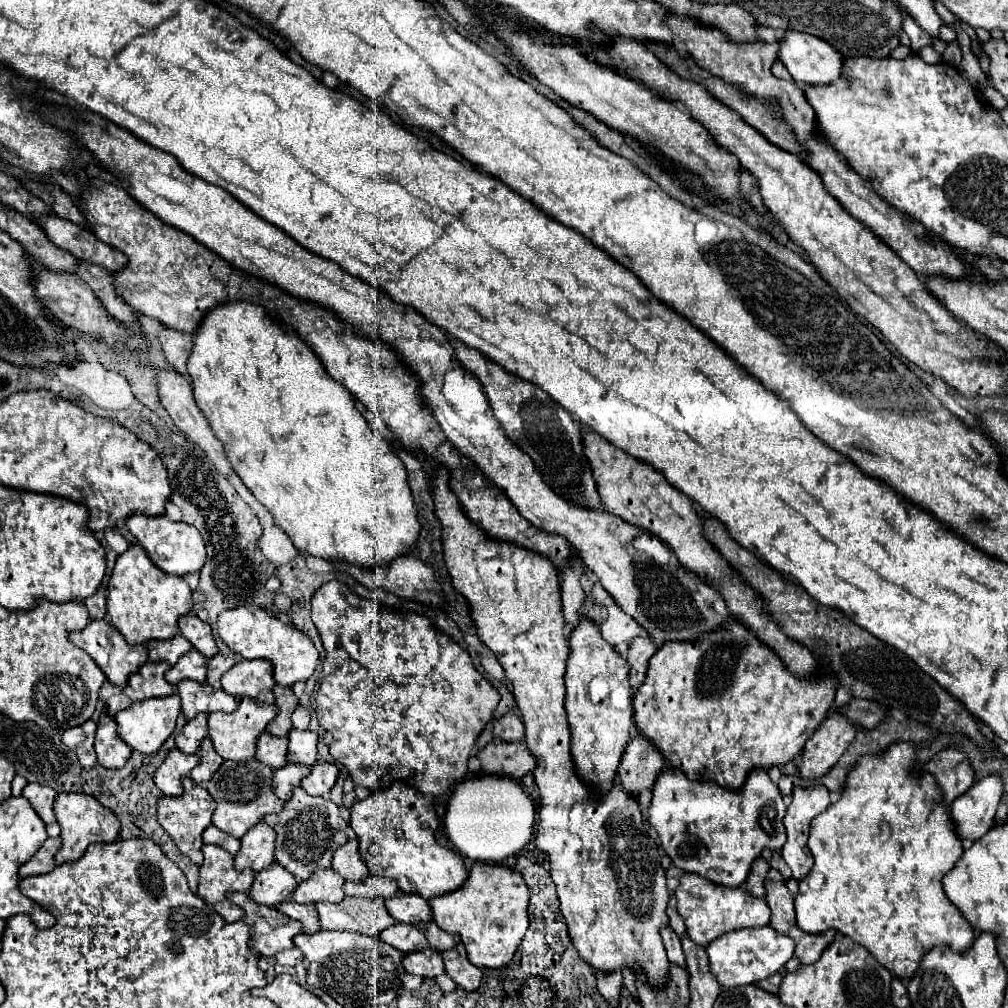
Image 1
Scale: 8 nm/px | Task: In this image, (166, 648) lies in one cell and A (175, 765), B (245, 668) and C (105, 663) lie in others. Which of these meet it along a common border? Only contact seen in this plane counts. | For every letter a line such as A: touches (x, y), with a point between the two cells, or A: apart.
A: apart
B: apart
C: touches (147, 652)

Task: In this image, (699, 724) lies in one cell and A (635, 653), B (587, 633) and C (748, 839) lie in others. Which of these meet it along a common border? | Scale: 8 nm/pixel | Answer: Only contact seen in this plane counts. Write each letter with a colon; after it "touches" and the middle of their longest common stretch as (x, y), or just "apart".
A: touches (648, 667)
B: touches (633, 712)
C: touches (713, 779)

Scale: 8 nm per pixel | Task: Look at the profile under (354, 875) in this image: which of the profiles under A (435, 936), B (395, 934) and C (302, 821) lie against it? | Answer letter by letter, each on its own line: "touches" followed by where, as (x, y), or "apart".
A: apart
B: apart
C: touches (335, 851)

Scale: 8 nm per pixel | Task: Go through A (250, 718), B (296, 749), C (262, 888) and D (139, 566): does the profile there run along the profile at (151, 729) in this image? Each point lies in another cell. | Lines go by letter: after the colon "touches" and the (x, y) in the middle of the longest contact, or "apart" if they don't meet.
A: apart
B: apart
C: apart
D: apart

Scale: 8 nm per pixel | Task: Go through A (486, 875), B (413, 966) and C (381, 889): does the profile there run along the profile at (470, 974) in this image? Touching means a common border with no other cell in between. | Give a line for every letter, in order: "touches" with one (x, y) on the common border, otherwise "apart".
A: touches (468, 958)
B: touches (443, 962)
C: apart

